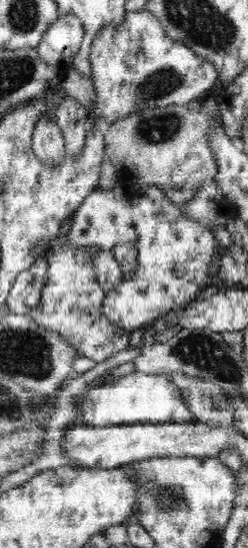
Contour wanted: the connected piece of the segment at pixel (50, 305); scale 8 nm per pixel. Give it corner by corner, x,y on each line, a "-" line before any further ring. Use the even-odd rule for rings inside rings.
62,246
59,250
48,252
47,260
49,263
46,283
42,288
39,304
33,307
27,314
34,322
44,328
56,331
65,341
68,341
75,349
77,356
88,357
97,364
110,361
114,353
124,351
129,348
128,333
121,329
115,328
102,312
103,301
106,297
105,289
97,282
97,277
93,268
93,253
96,247
88,248
80,246
76,249

